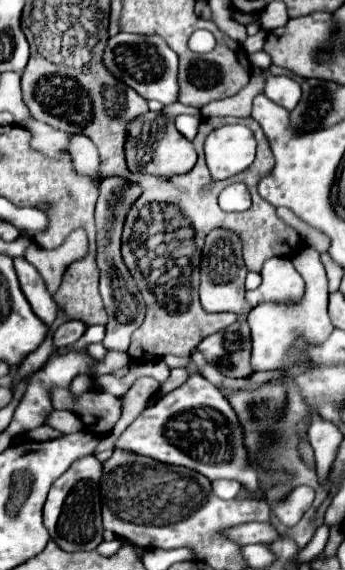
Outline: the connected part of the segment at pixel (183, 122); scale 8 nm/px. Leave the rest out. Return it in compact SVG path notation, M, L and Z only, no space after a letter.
M177 115L175 117L175 127L181 135L185 135L187 139L193 139L197 135L197 127L199 127L201 119L193 117L193 115Z

